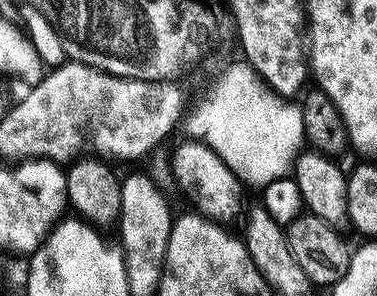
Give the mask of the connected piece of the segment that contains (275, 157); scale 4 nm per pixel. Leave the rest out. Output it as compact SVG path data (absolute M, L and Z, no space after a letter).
M239 60L236 66L231 66L215 82L215 87L200 100L192 112L191 118L195 121L194 137L203 141L225 164L231 169L240 182L248 187L262 188L273 180L286 178L292 173L295 160L305 146L303 136L303 112L300 103L288 100L284 95L276 93L263 81L246 61Z

